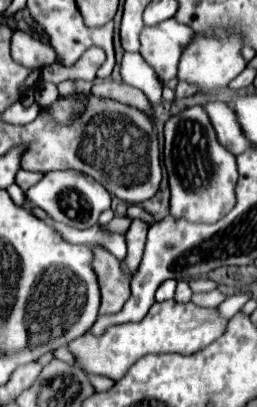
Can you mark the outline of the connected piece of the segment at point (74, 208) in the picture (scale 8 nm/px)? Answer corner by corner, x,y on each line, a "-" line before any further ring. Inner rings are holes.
62,170
62,172
48,172
44,178
34,184
26,192
28,200
40,206
46,214
50,214
56,222
64,222
66,226
86,230
98,222
98,216
110,208
110,194
90,176
84,176
76,170

